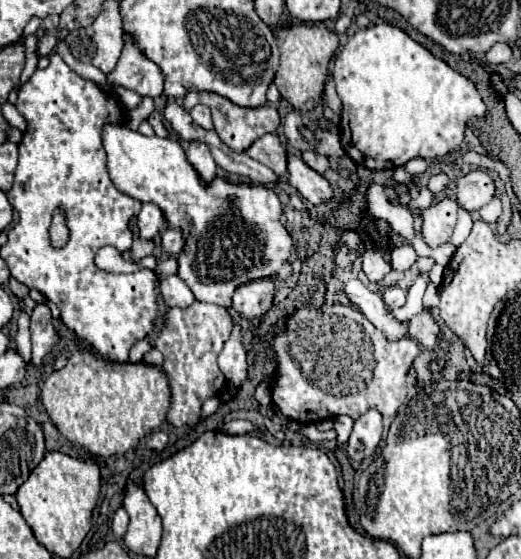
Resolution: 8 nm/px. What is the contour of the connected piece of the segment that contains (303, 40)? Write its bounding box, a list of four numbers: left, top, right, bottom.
[275,26,339,110]

